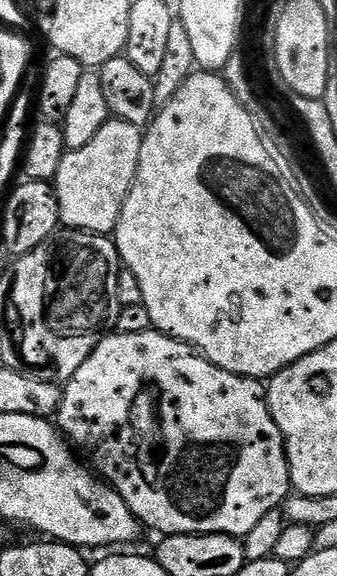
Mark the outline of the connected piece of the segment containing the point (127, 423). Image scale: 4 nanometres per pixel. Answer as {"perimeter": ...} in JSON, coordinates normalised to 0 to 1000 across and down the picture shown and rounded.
{"perimeter":[[[466,573],[415,580],[368,580],[341,575],[312,583],[285,601],[285,608],[255,623],[249,635],[237,635],[237,642],[226,642],[226,649],[214,649],[214,656],[193,661],[184,674],[184,701],[166,717],[166,736],[187,759],[246,793],[267,792],[264,811],[329,847],[338,847],[356,858],[356,865],[368,865],[380,885],[392,885],[412,910],[436,918],[460,917],[481,931],[534,927],[582,931],[617,924],[665,924],[674,931],[724,934],[736,920],[748,920],[748,913],[760,913],[760,906],[772,906],[772,899],[795,892],[795,885],[828,880],[866,854],[861,811],[849,800],[849,771],[837,764],[831,747],[807,726],[786,693],[789,674],[774,658],[688,649],[641,635],[626,625],[614,625],[596,611],[567,604],[543,590],[519,590],[516,585]]]}

